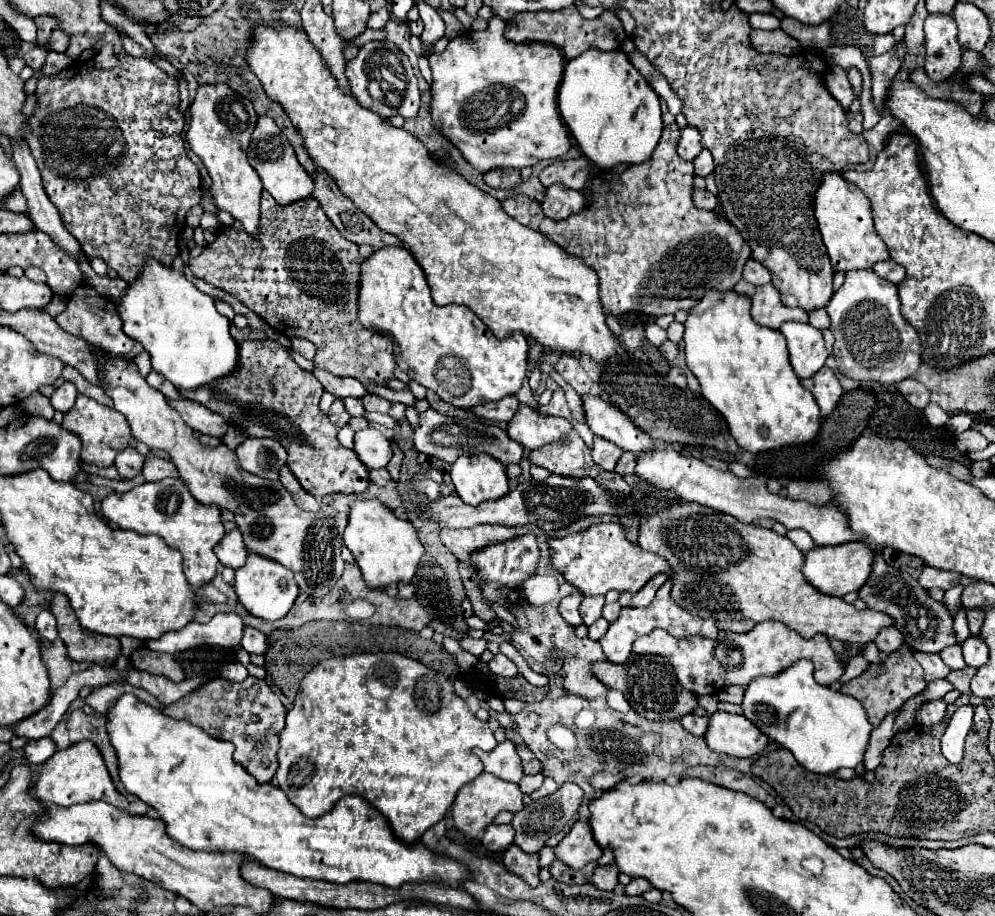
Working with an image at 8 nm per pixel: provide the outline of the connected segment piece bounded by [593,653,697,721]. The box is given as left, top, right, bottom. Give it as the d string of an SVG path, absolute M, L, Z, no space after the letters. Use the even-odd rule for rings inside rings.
M633 653L627 663L623 665L615 665L609 661L597 661L593 665L593 673L599 681L603 681L609 689L617 689L625 695L625 699L629 701L629 705L643 715L645 719L653 719L653 721L667 721L667 719L681 719L687 713L693 713L693 709L697 707L697 695L685 691L673 673L671 663L667 663L665 659L657 657L657 655L649 655L649 653Z

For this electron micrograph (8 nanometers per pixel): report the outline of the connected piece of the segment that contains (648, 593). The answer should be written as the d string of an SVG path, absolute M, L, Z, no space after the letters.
M663 573L663 575L655 575L655 579L649 579L649 583L647 583L641 591L637 591L631 601L621 601L621 605L623 605L623 607L647 607L647 605L655 599L657 589L659 589L665 581L667 581L667 575L665 575L665 573Z

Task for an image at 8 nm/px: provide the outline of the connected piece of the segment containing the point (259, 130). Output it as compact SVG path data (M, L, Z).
M259 117L253 137L251 137L251 145L247 149L247 157L249 157L251 167L259 173L263 187L273 195L273 199L277 203L289 205L293 201L299 201L299 199L305 199L311 195L311 187L315 185L315 181L301 167L291 143L283 135L283 131L273 123L271 117Z

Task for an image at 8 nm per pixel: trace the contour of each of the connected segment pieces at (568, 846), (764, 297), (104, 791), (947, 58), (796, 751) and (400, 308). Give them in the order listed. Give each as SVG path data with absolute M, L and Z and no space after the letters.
M579 819L573 829L563 837L563 841L555 847L555 855L559 861L573 869L583 869L587 863L597 861L601 857L601 847L593 839L593 831L587 819Z
M773 285L757 287L757 293L751 299L753 299L753 307L751 307L753 319L765 327L779 329L785 321L799 321L799 323L809 321L807 311L799 307L783 305L783 301L779 299L779 291Z
M79 741L79 743L71 745L69 749L59 749L49 761L45 761L45 765L41 769L41 777L35 785L35 795L43 805L69 807L69 805L77 805L77 803L105 801L123 811L129 809L129 801L115 789L111 775L105 767L103 755L91 741Z
M929 13L925 19L925 73L933 83L943 83L959 69L961 45L957 41L957 25L951 15Z
M797 661L775 677L757 677L747 685L741 703L743 715L769 739L789 749L807 771L831 775L841 767L855 769L865 759L871 723L859 699L819 685L813 679L813 663Z
M383 247L363 261L359 287L359 323L371 331L391 335L395 339L395 359L399 369L455 407L471 409L479 403L513 395L521 389L529 371L529 343L523 335L515 333L515 337L501 341L491 335L487 327L483 327L483 321L471 309L463 305L435 305L421 265L415 261L411 251L403 247Z

